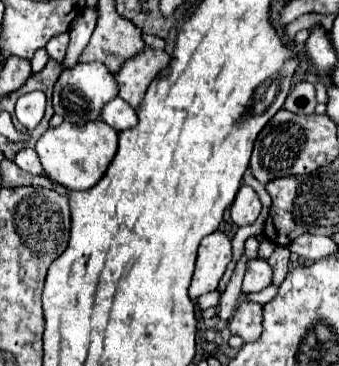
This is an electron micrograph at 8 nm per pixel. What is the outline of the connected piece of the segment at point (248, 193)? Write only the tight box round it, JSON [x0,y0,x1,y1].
[231,186,261,226]

